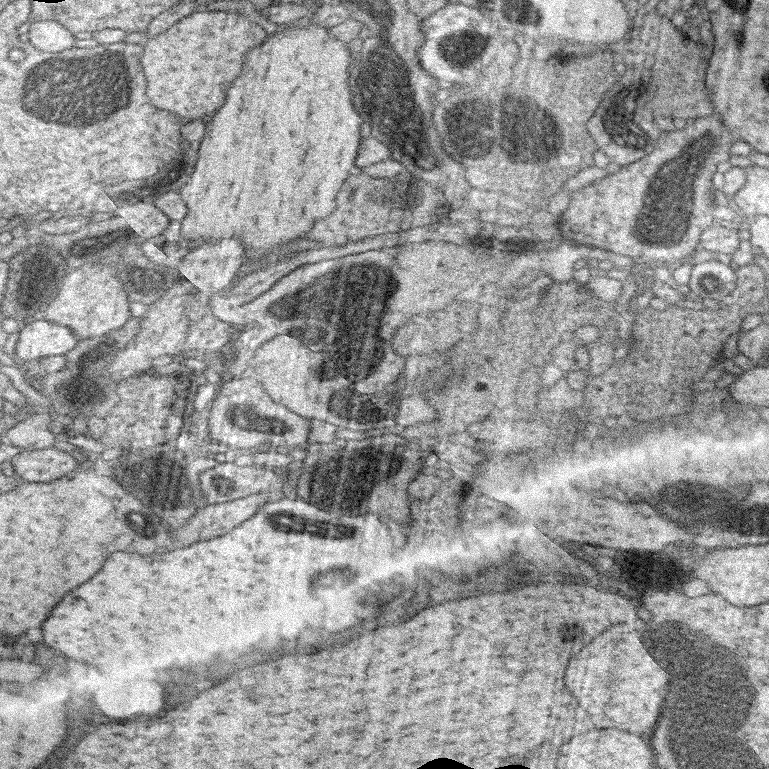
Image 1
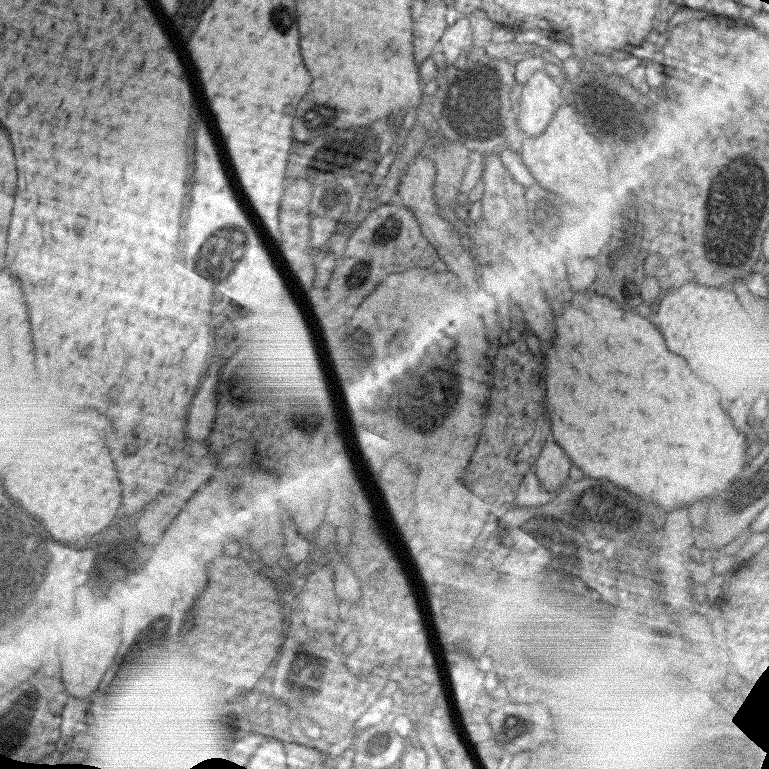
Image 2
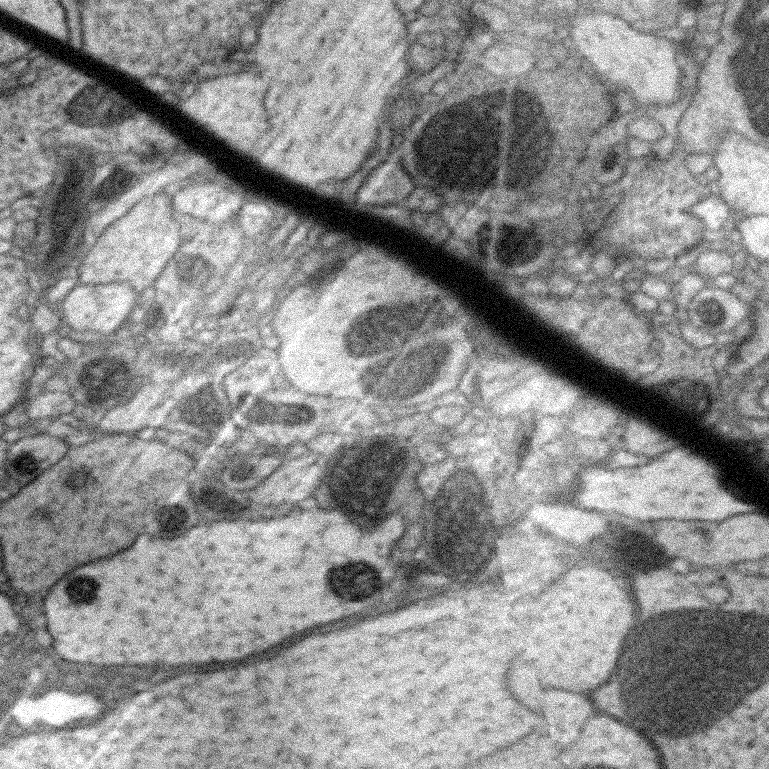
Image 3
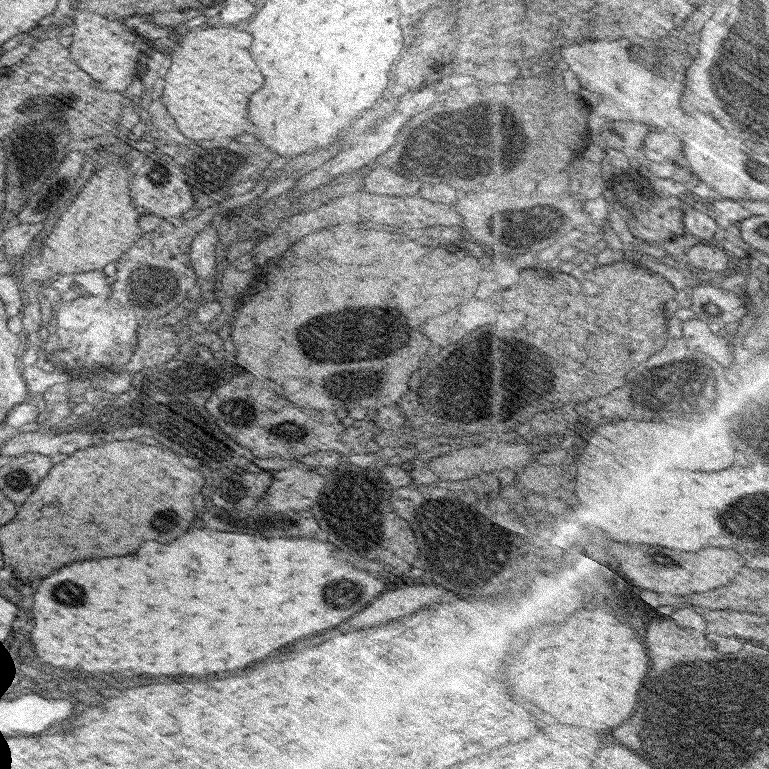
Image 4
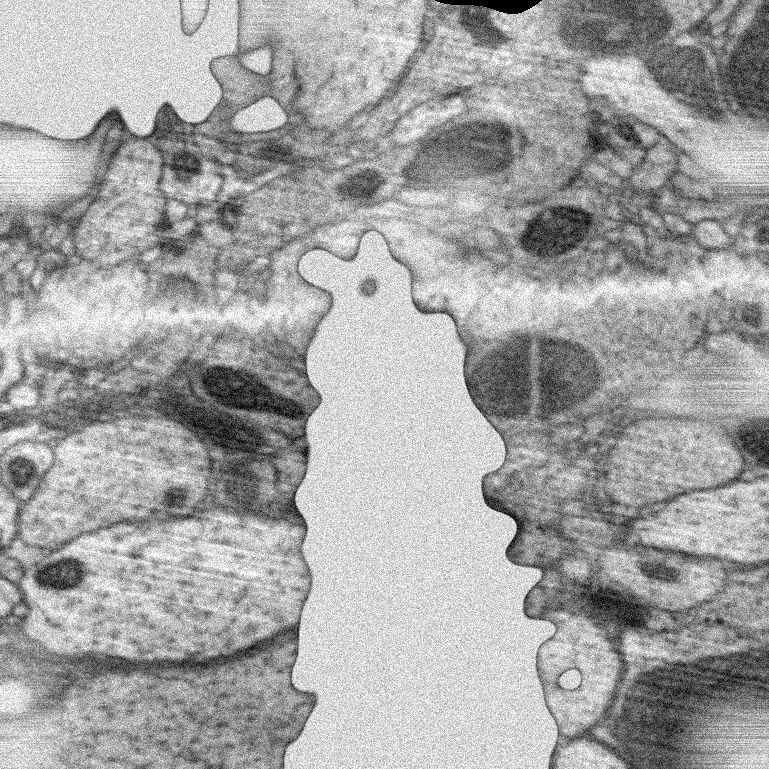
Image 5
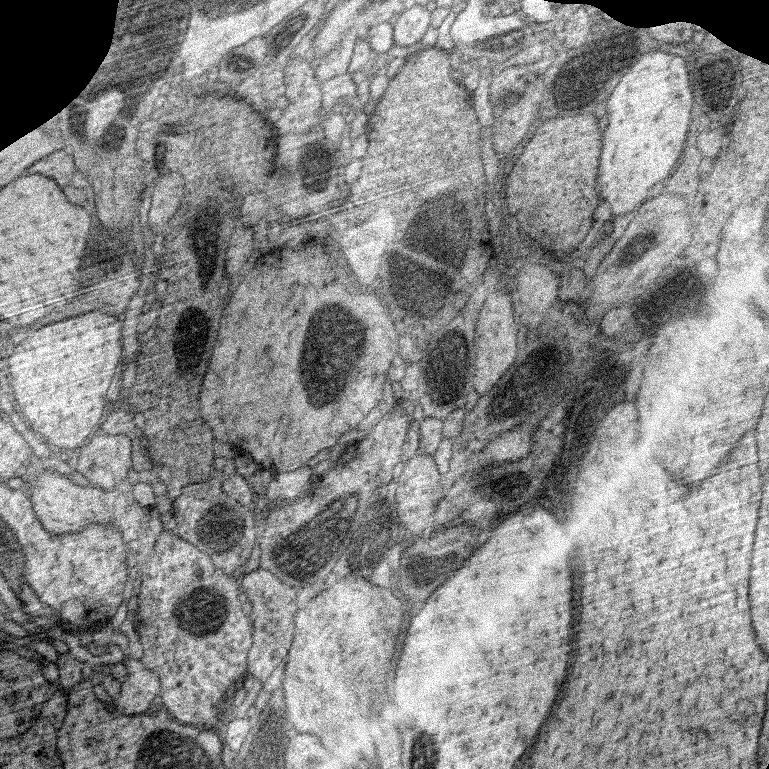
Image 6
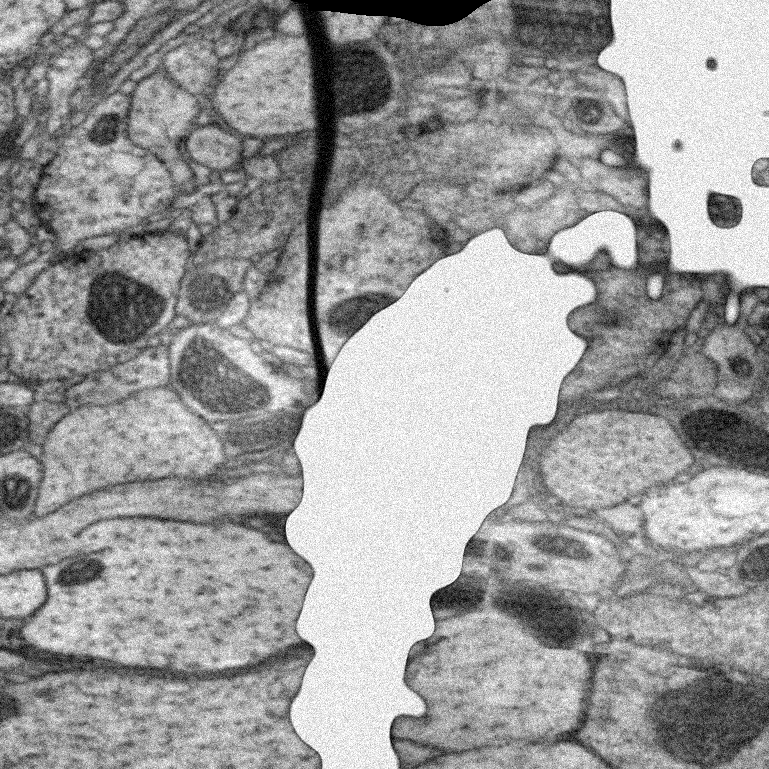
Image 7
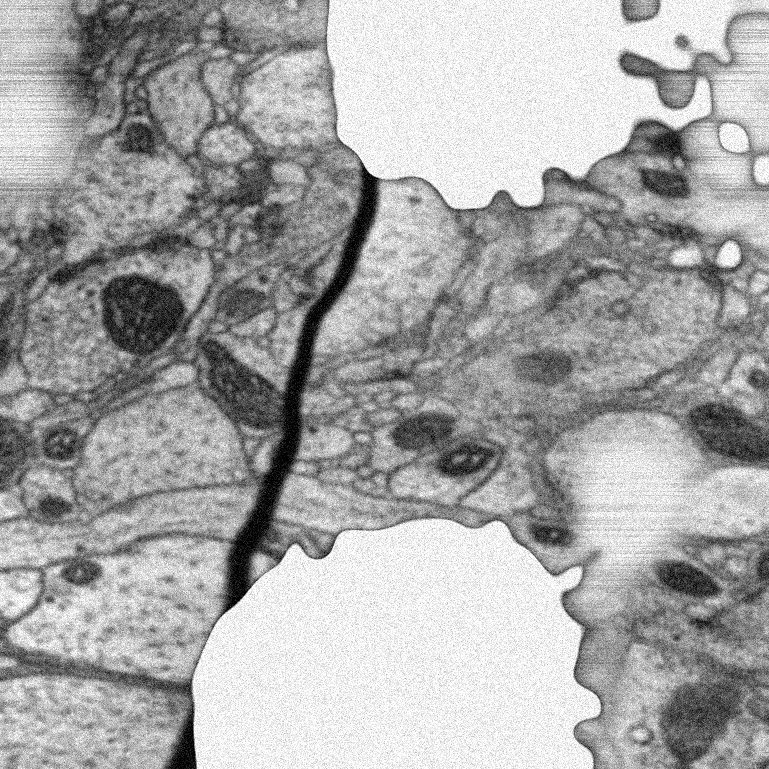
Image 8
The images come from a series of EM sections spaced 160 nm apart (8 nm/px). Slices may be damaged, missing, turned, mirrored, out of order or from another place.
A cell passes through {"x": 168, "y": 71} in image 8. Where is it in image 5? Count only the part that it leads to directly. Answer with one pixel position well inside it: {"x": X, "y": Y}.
{"x": 127, "y": 218}

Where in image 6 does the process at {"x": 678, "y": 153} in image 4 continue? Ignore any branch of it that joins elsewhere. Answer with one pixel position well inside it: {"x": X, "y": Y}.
{"x": 304, "y": 91}

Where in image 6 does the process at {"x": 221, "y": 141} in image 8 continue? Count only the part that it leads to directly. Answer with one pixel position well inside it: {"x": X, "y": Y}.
{"x": 104, "y": 462}

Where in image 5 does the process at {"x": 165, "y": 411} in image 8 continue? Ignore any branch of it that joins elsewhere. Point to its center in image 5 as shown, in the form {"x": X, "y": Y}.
{"x": 140, "y": 467}

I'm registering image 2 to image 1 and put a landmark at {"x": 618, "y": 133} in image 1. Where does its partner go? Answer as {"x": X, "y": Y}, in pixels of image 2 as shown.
{"x": 519, "y": 732}

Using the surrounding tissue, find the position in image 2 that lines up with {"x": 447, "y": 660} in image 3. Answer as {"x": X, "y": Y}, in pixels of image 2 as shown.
{"x": 143, "y": 345}

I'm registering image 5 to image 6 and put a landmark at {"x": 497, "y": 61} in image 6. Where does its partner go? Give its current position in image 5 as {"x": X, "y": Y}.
{"x": 745, "y": 354}

